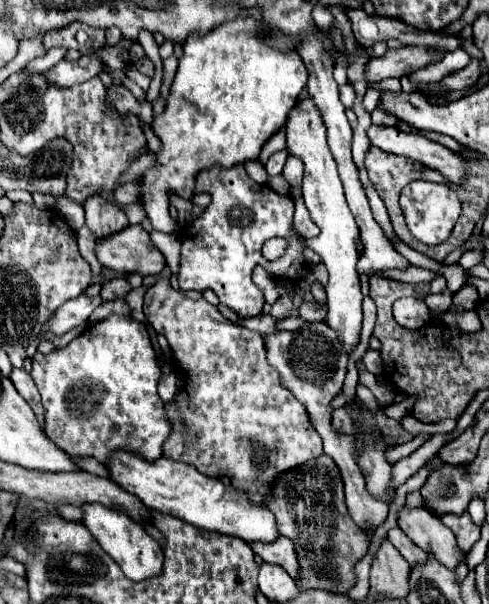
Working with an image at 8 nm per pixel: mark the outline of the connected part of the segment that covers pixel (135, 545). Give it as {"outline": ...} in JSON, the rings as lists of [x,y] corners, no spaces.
{"outline":[[[99,503],[93,505],[83,505],[81,507],[85,517],[83,523],[95,537],[95,541],[117,561],[121,571],[125,573],[127,579],[131,581],[145,581],[151,577],[157,577],[163,571],[163,549],[159,543],[139,525],[137,521],[129,519],[125,513],[119,513],[115,509],[107,509]]]}

